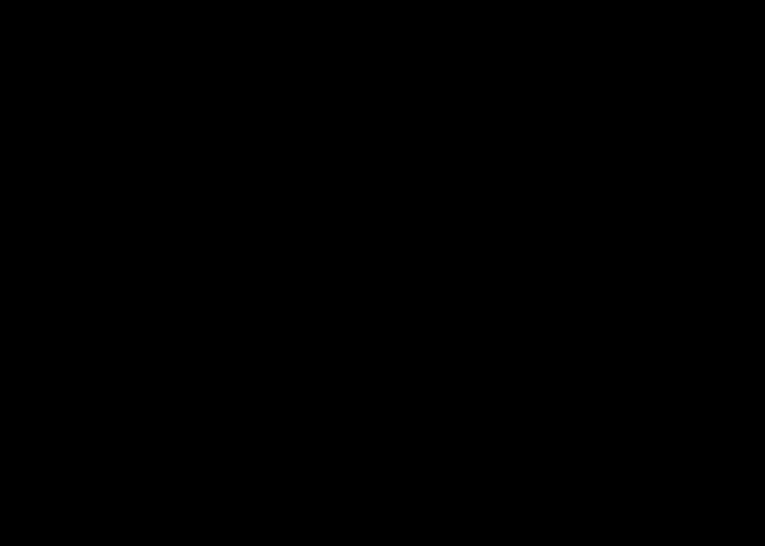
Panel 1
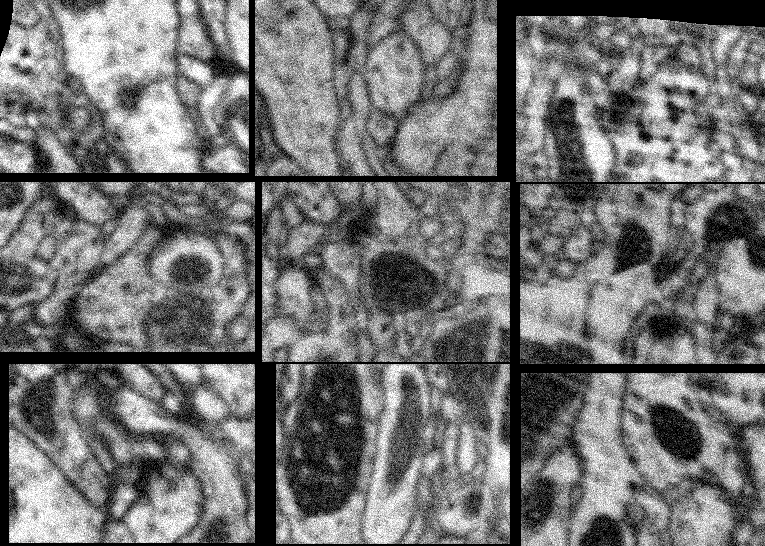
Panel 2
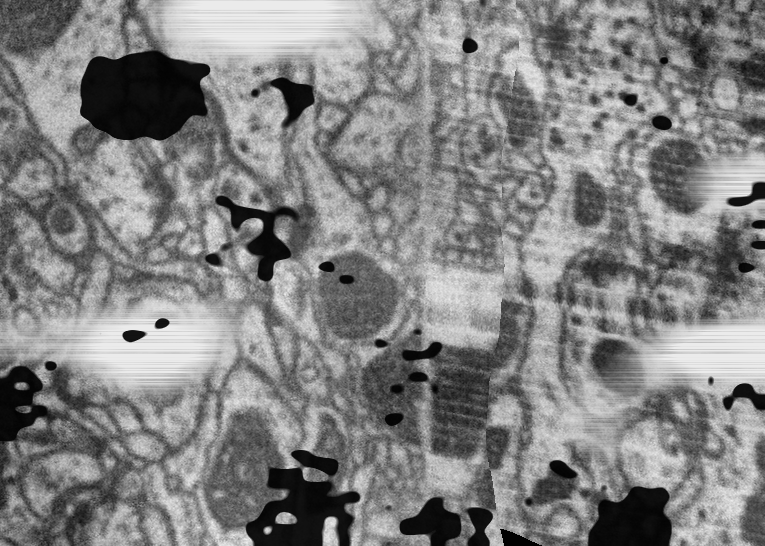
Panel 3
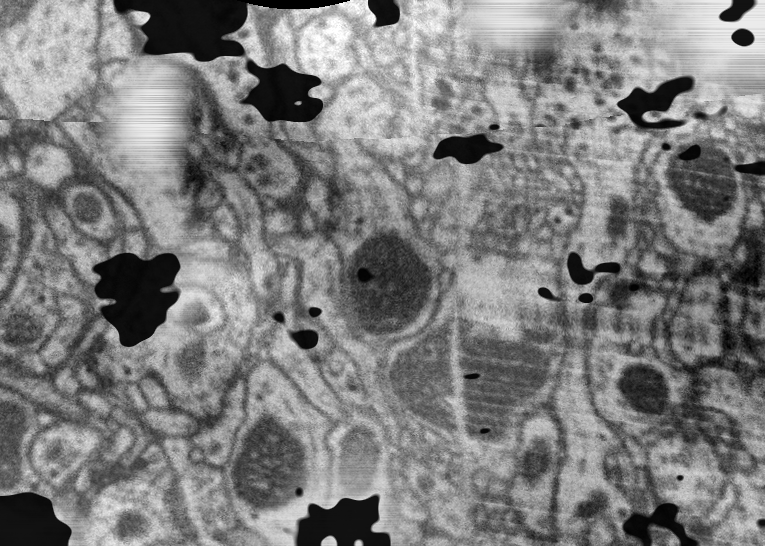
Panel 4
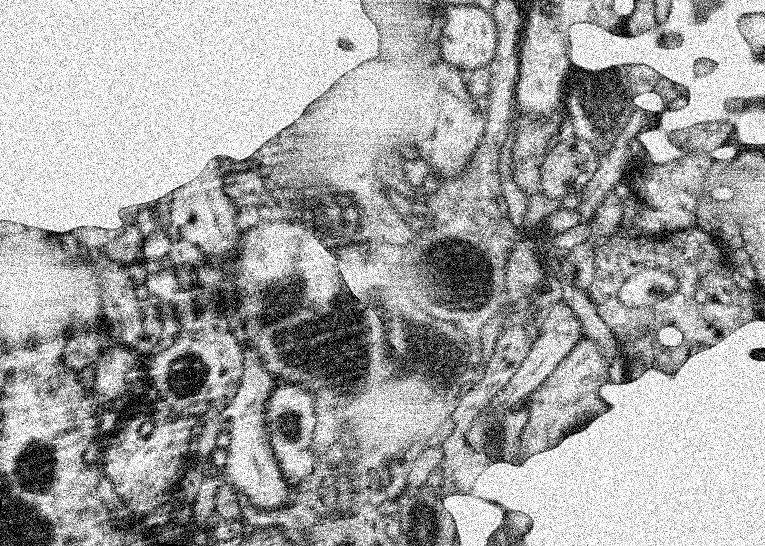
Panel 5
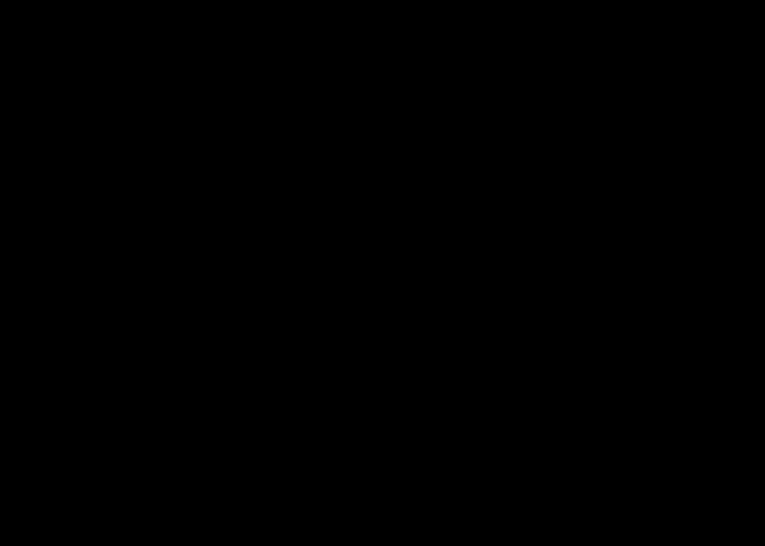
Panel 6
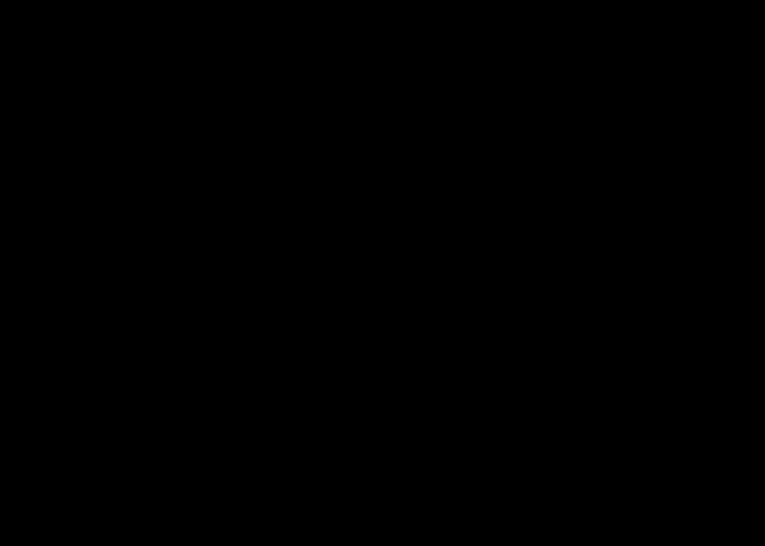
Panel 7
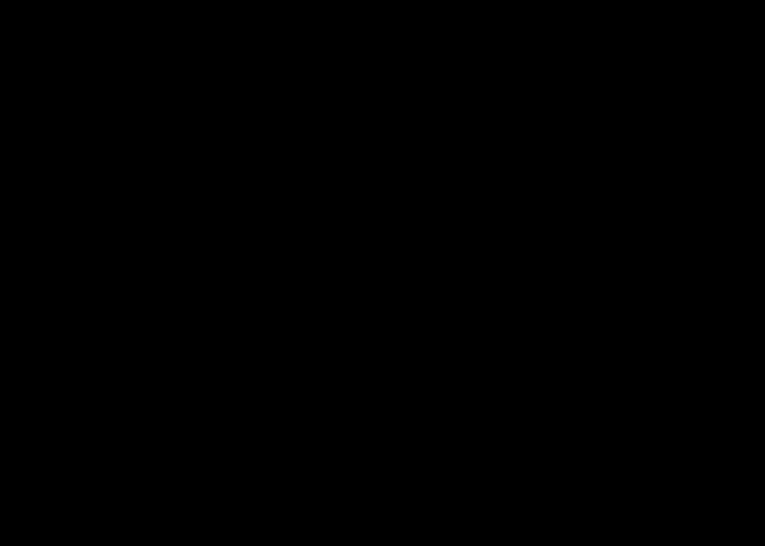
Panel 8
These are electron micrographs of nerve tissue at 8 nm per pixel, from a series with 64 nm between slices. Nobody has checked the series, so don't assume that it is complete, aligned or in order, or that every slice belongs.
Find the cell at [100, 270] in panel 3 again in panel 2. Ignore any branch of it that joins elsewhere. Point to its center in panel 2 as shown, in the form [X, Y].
[131, 225]

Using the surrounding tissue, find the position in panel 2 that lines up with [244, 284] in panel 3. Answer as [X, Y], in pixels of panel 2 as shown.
[298, 257]

